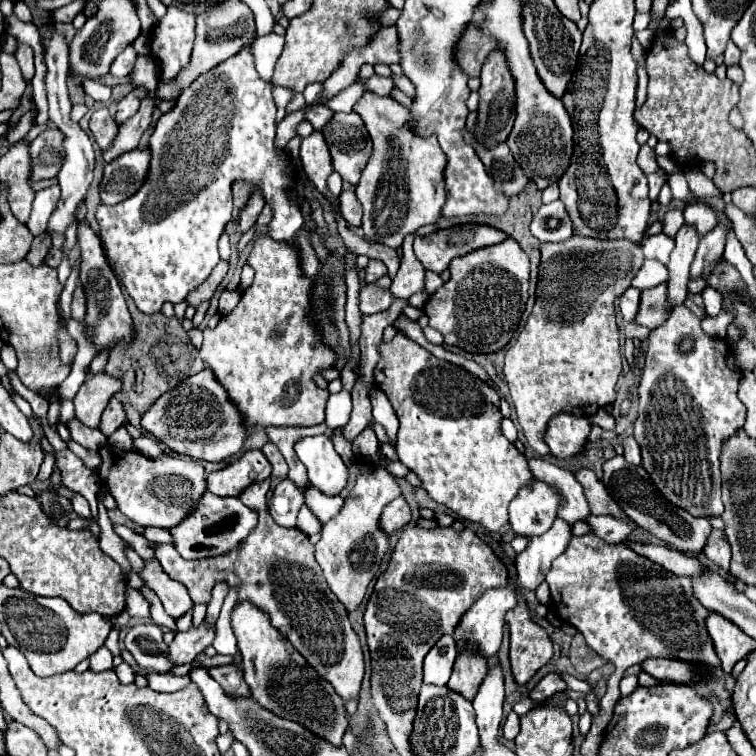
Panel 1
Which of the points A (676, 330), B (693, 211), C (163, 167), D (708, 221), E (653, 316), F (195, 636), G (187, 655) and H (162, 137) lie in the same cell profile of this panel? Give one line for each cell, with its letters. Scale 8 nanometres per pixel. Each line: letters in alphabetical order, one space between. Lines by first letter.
A
B D
C H
E
F G

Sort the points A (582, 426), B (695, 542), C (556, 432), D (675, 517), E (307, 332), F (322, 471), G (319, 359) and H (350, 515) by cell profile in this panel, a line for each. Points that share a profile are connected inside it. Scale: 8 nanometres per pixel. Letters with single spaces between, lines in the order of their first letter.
A C
B D
E G
F
H

